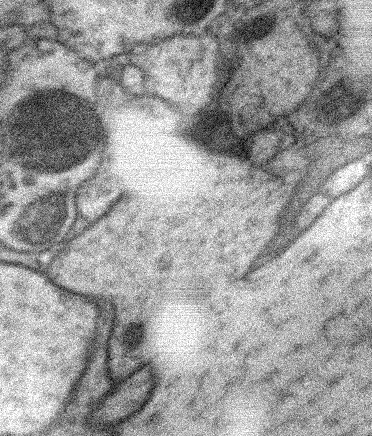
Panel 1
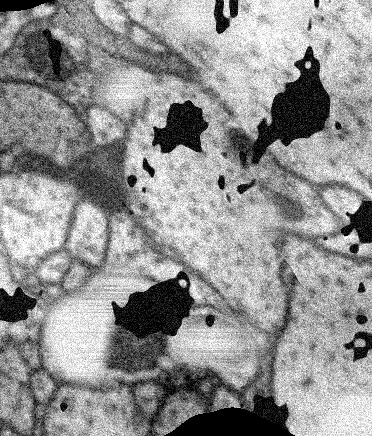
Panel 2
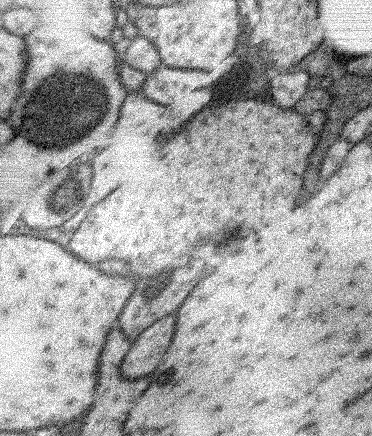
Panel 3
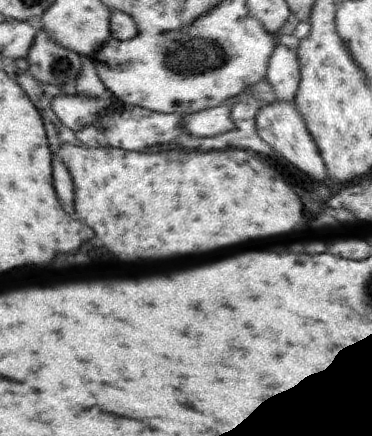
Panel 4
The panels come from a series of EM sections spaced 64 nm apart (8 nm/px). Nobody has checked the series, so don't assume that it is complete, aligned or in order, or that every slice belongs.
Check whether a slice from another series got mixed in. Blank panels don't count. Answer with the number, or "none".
none

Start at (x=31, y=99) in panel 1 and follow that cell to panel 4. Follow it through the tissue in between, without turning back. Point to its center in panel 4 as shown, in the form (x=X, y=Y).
(x=203, y=67)

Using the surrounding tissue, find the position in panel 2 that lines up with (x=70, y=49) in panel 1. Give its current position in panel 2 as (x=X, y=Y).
(x=41, y=337)

